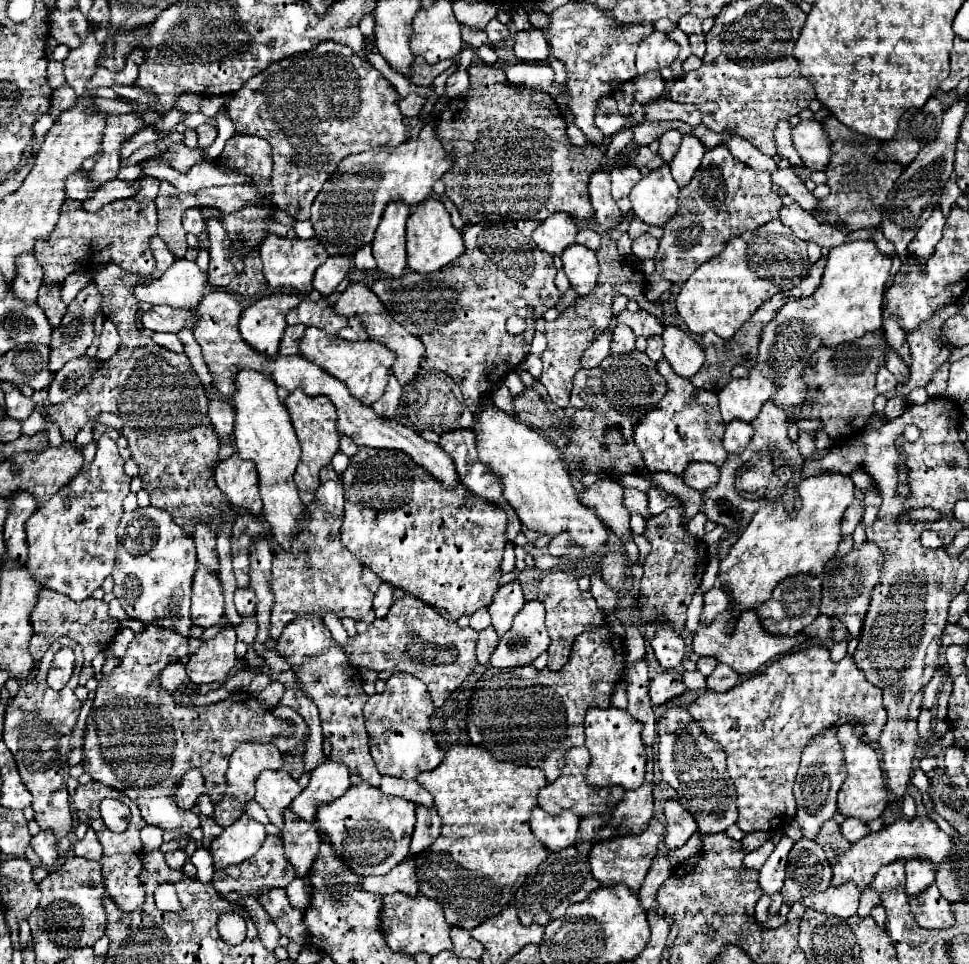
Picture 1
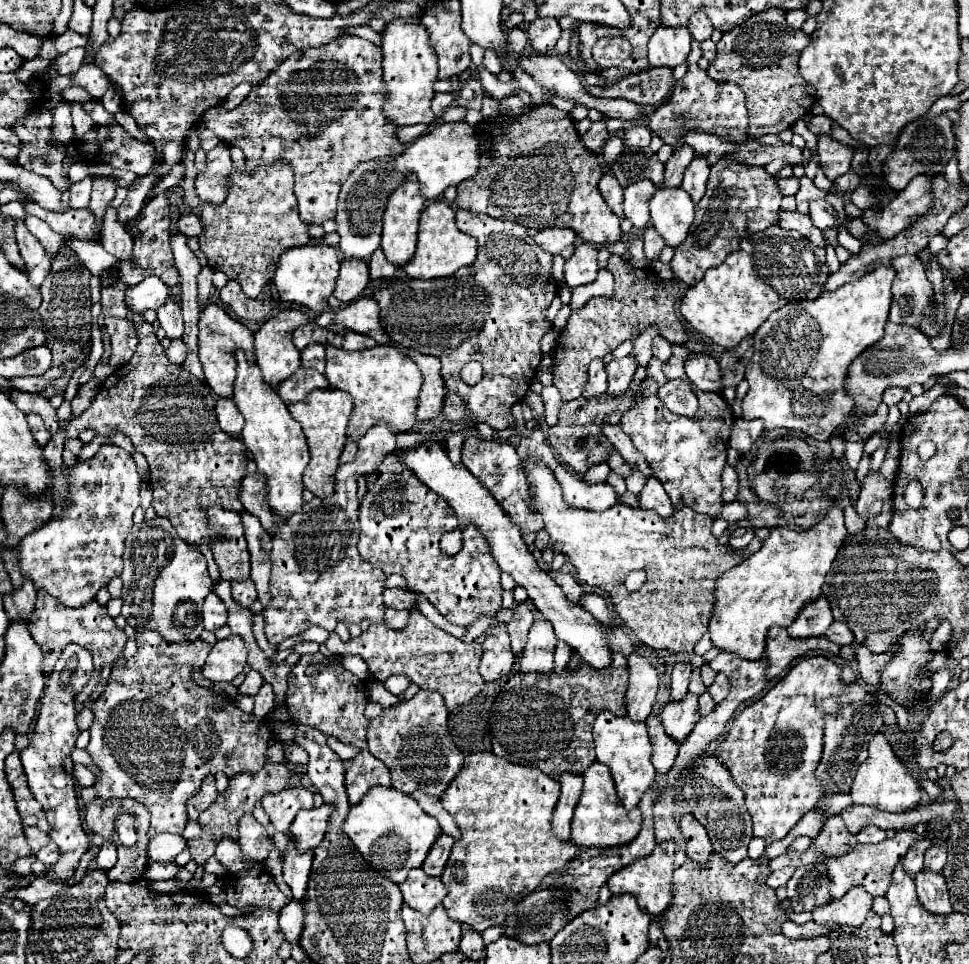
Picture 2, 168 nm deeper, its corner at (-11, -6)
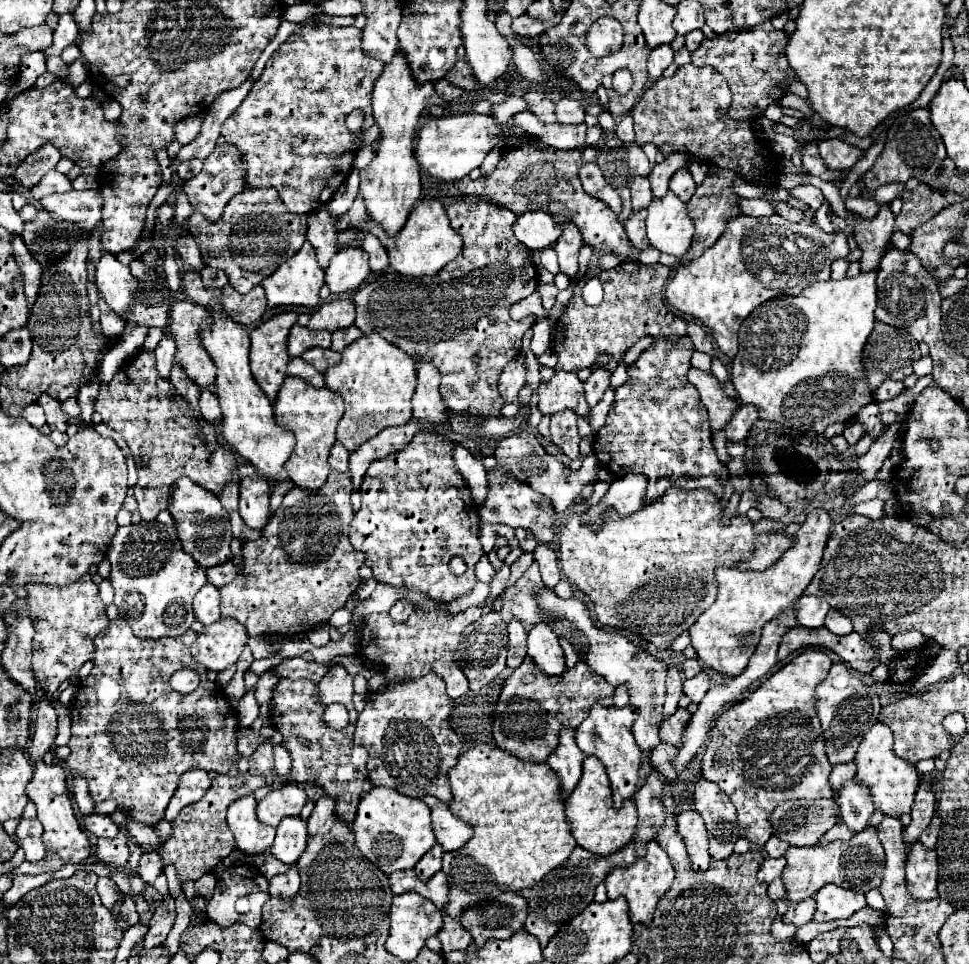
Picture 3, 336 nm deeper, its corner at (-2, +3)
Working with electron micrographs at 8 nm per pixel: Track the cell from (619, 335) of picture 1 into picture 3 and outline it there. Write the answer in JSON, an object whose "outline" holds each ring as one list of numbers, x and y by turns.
{"outline":[[594,370,594,374,584,382,584,394,588,406,596,406,602,398,602,394,610,386,610,372,606,370]]}

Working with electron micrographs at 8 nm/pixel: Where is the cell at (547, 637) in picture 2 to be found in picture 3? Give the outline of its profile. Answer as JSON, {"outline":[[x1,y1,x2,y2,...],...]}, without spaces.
{"outline":[[536,624,528,632,528,656,550,676,562,676,566,672,564,650,548,624]]}

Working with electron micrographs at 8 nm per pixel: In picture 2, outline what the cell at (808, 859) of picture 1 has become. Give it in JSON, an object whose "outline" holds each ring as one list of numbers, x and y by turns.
{"outline":[[811,863,797,867,787,883,787,897,797,913,811,911,817,905,829,903,829,881,825,863]]}

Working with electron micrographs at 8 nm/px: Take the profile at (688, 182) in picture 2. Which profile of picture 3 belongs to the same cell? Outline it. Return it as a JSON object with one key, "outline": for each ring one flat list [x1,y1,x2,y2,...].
{"outline":[[680,168,672,178,670,178,670,190,682,200,688,202,696,190,696,184,686,168]]}

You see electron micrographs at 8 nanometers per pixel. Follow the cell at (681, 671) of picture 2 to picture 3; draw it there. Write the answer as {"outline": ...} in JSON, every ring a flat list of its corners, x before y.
{"outline":[[672,666,668,670,668,678,666,678,666,702,664,702,664,716,666,718,668,718,668,714,674,714,674,710,678,710,680,696,682,696,682,676]]}

